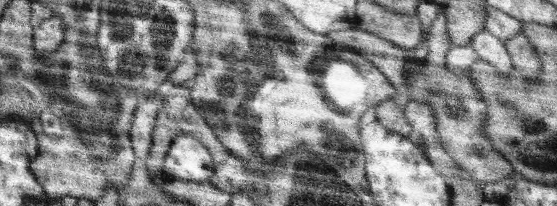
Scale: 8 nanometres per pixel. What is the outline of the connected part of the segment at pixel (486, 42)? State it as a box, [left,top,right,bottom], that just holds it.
[469,29,513,74]

